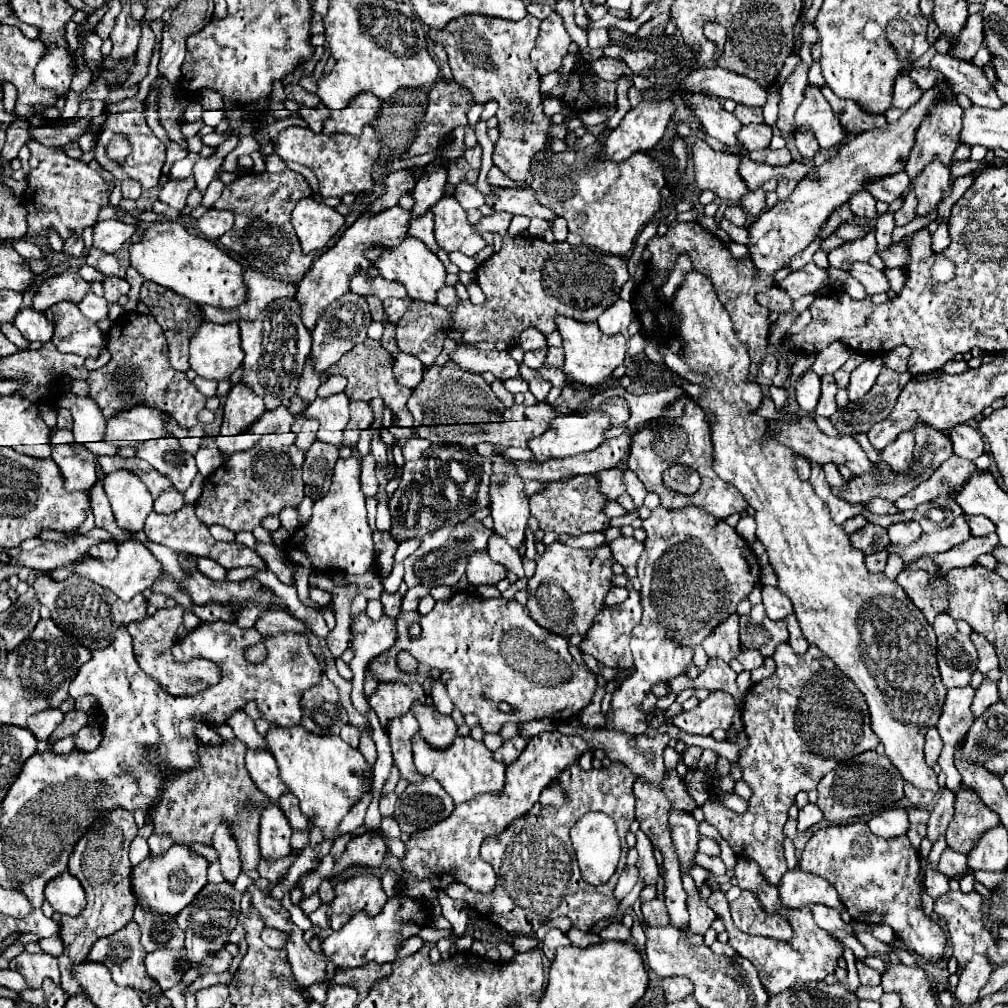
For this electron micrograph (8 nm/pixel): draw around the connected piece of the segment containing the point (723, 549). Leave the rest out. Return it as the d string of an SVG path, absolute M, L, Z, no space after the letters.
M686 506L682 510L658 508L644 520L642 526L648 536L644 538L644 554L640 556L636 568L642 584L640 598L644 612L640 624L632 630L630 638L636 674L614 690L612 708L606 716L608 718L606 728L628 734L642 734L648 728L646 714L640 710L640 704L644 702L652 686L656 682L666 682L670 678L684 674L688 664L692 662L694 654L692 646L696 642L702 642L720 622L724 622L736 610L736 604L740 600L746 600L754 584L760 580L760 564L752 554L750 546L744 542L744 538L738 536L738 532L724 520L714 518L712 514L708 514L698 506Z

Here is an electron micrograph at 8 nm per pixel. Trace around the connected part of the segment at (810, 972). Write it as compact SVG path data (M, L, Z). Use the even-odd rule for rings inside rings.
M712 894L708 898L708 906L716 912L718 918L724 920L726 924L726 932L728 932L728 944L744 958L748 958L760 976L760 982L766 986L768 994L780 994L782 990L788 990L792 986L800 986L806 982L814 982L814 980L824 980L828 974L832 974L838 968L838 958L842 958L844 946L840 942L836 942L836 938L832 938L826 930L820 930L820 926L816 926L812 912L808 908L802 910L782 910L782 916L790 922L794 934L788 942L780 942L780 940L772 940L772 938L762 938L762 936L750 936L740 932L730 918L730 910L728 910L728 900L724 894Z

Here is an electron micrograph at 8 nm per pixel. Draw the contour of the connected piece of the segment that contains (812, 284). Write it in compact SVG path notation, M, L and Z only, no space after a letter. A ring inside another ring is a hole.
M810 262L808 266L804 266L802 270L794 270L790 272L784 280L776 282L784 292L788 292L788 296L792 300L798 300L804 294L810 294L818 288L822 288L826 280L826 270L818 268L814 262Z

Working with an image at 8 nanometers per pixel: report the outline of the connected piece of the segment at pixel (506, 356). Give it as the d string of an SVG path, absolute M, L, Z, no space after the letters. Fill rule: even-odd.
M458 342L456 350L450 354L450 360L468 372L476 374L492 372L498 380L508 380L518 376L518 364L516 360L512 360L510 352L500 352L500 350L482 352L474 346Z

